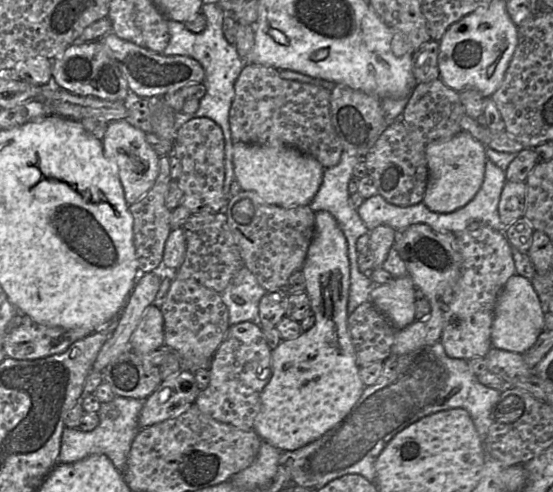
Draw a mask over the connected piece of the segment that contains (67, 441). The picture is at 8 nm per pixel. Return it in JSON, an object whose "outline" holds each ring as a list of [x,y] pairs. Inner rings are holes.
{"outline":[[[115,396],[111,401],[101,403],[97,412],[98,426],[89,432],[64,427],[61,438],[59,464],[71,464],[91,455],[107,456],[115,468],[123,474],[126,468],[130,446],[138,432],[138,417],[144,400]]]}

